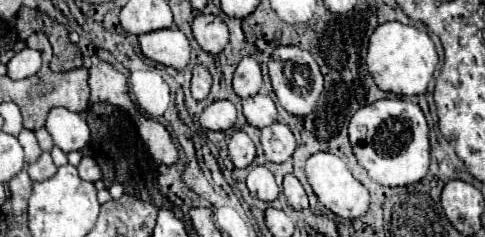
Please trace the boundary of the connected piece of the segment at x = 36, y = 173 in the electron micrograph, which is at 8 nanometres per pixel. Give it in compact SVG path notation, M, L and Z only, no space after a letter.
M44 152L44 154L40 156L40 160L36 160L34 164L26 164L26 170L28 170L28 174L30 174L30 178L32 178L34 182L40 182L40 180L46 180L46 178L52 178L58 168L56 168L56 164L52 162L50 152Z

